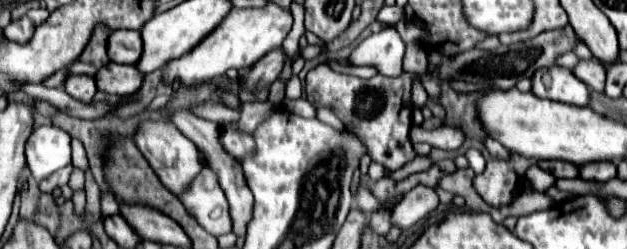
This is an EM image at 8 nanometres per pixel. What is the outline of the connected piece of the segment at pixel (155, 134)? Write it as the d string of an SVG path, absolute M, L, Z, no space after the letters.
M141 120L133 140L139 146L141 154L145 156L145 160L149 162L149 166L155 170L155 174L163 182L163 186L169 188L173 194L183 192L201 170L199 150L171 122L165 122L165 120Z

